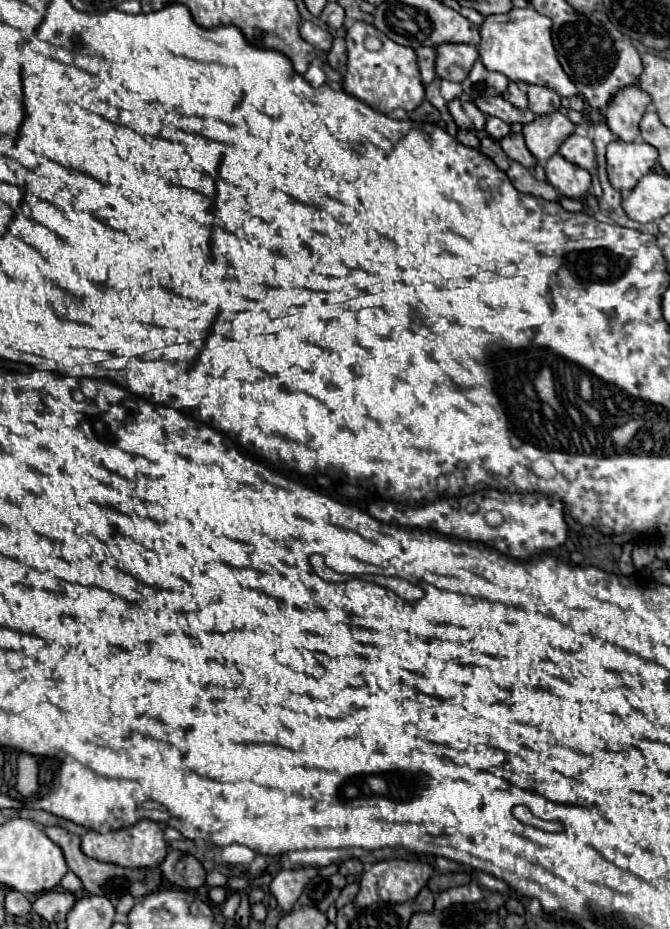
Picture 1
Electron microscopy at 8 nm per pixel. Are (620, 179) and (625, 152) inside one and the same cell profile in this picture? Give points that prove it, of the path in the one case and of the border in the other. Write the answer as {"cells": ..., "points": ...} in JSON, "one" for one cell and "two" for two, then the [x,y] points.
{"cells":"one","points":[[626,166]]}

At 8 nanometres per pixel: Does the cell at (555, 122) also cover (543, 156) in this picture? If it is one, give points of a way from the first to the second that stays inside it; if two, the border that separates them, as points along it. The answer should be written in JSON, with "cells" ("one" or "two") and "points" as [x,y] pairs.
{"cells":"one","points":[[541,151]]}

